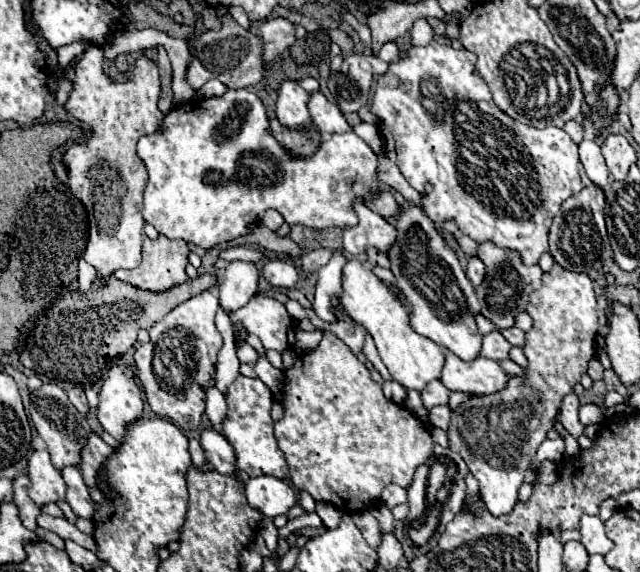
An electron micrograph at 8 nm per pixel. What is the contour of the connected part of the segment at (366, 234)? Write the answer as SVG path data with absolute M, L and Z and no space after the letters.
M356 203L354 209L360 217L360 225L348 227L344 231L344 249L352 255L358 255L368 247L376 247L388 253L398 237L396 227L388 223L382 215L370 211L364 203Z

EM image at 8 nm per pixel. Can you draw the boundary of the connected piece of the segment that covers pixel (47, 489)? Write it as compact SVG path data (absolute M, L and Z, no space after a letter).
M36 451L30 457L28 475L32 481L28 495L38 507L62 501L66 497L66 483L60 471L52 465L48 451Z

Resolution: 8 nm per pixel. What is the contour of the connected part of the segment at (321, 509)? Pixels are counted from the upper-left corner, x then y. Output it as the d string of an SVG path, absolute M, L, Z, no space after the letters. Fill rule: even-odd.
M318 501L318 503L316 503L316 513L320 515L320 519L324 521L324 525L326 525L328 529L336 529L336 527L340 525L342 513L340 513L336 507L332 507L330 503Z

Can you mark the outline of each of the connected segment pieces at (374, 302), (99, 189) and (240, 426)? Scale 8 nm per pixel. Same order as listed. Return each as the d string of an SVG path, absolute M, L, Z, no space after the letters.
M356 259L344 265L340 303L342 311L356 323L366 327L366 331L374 337L378 353L394 381L398 381L406 389L422 391L430 381L440 379L444 367L444 351L432 339L418 335L410 327L408 309L398 299L394 299L384 281L380 281L370 269L366 269Z
M90 45L76 65L74 89L66 103L66 111L94 127L94 135L86 143L72 145L64 155L64 163L68 167L68 187L84 203L90 219L90 237L84 259L104 279L116 269L138 267L142 259L142 193L146 171L142 171L134 147L140 135L154 133L164 119L158 111L158 97L158 69L148 57L136 61L132 79L126 83L112 83L104 73L100 47Z
M238 375L228 391L228 415L224 419L224 437L236 451L236 467L250 477L272 475L278 479L288 479L288 465L278 449L274 431L272 431L272 393L260 379L250 379Z

